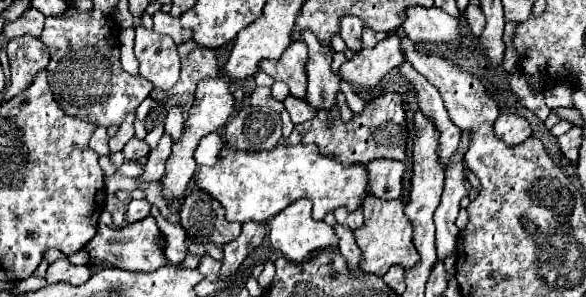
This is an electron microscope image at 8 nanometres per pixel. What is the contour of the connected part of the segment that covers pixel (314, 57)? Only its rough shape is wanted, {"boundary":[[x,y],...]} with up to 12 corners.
{"boundary":[[312,30],[308,44],[306,100],[316,110],[332,108],[340,74],[332,70],[330,46]]}

